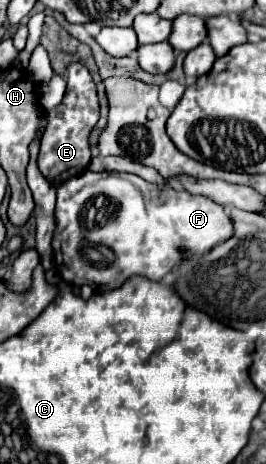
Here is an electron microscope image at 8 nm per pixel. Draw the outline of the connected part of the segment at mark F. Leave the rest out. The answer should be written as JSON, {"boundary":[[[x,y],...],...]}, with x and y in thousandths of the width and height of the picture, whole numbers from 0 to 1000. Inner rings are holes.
{"boundary":[[[421,369],[353,394],[323,394],[323,373],[308,373],[301,381],[271,381],[218,399],[211,416],[195,541],[233,601],[286,619],[346,614],[361,627],[421,627],[459,619],[489,597],[602,606],[669,567],[677,532],[737,554],[872,511],[872,476],[820,438],[692,407],[662,412],[624,394],[564,399],[519,390],[519,399],[496,399],[481,381],[444,369]],[[353,420],[398,420],[398,429],[444,438],[444,463],[429,463],[398,489],[323,489],[323,481],[308,481],[323,429],[353,429]],[[391,541],[414,545],[414,563],[383,558]]]}

